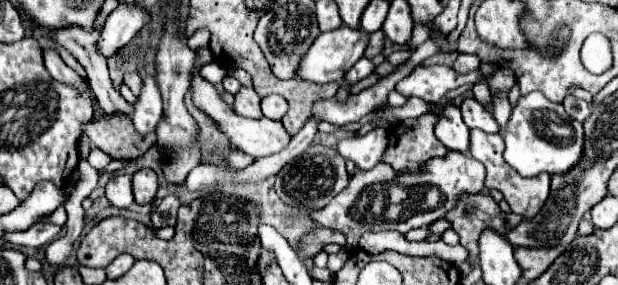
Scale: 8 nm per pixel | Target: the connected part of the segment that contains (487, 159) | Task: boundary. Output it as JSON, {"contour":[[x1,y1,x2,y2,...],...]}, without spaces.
{"contour":[[471,130,469,134,469,154,479,160,487,174,485,174,485,190,493,190,497,188,499,192,503,192,507,204,511,206,511,212,515,214,521,214,523,218,535,218,537,212,543,208,547,196,549,196,549,182,551,182,551,176,549,174,539,174,539,176,533,176,533,178,523,178,519,176,503,158,503,138,501,134,485,134,481,130]]}

